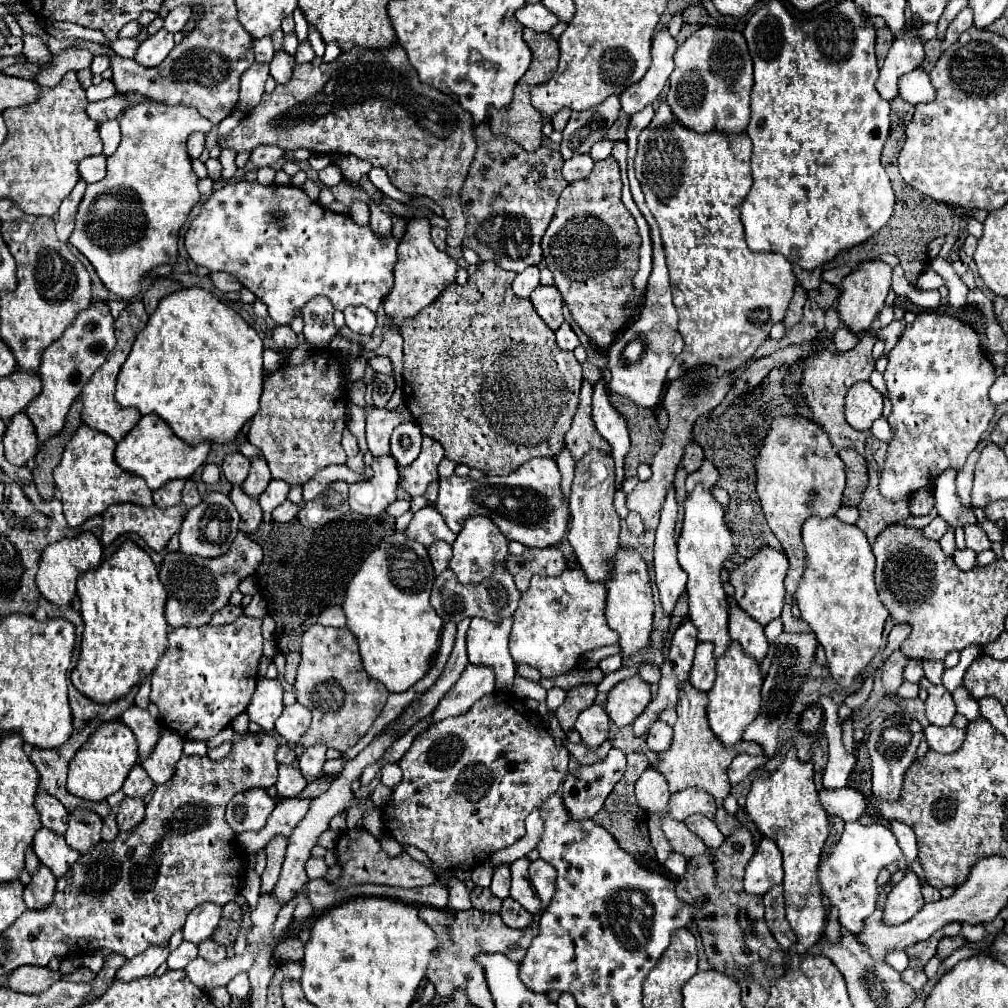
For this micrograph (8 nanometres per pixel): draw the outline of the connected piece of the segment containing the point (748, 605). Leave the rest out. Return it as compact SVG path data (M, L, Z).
M761 547L757 553L747 557L745 563L737 565L733 571L729 571L729 583L735 589L735 601L763 627L777 619L783 609L783 597L785 597L785 587L783 579L787 575L787 557L773 549L773 547Z

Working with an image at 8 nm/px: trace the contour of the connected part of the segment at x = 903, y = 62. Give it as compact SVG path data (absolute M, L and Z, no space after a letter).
M905 31L901 37L897 37L889 49L889 55L885 59L885 65L881 67L879 79L875 83L879 95L887 101L895 99L899 95L897 91L897 79L917 67L921 67L925 59L923 41L913 33Z

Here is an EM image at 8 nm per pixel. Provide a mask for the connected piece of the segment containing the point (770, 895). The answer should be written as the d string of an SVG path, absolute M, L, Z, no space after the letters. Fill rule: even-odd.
M783 885L771 887L765 895L763 895L763 903L765 903L765 921L767 927L771 929L773 937L777 939L777 943L781 945L781 949L789 949L795 943L795 935L785 919L785 901L783 901Z

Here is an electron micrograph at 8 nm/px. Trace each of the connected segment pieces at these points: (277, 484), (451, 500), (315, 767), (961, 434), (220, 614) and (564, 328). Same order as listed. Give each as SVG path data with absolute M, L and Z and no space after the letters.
M273 479L269 483L269 487L259 495L259 505L261 505L263 513L271 513L277 505L281 505L287 499L287 493L289 493L289 485Z
M535 457L505 477L483 477L473 481L451 475L439 483L441 487L435 507L455 533L461 531L465 519L473 515L485 515L487 519L493 519L493 523L497 523L497 527L501 527L501 531L505 531L511 541L517 541L525 547L553 547L567 535L571 511L567 499L563 497L557 461L551 457Z
M313 745L299 757L299 771L303 773L307 783L315 783L325 775L323 771L325 751L327 751L325 745Z
M937 313L917 315L915 323L903 331L899 343L891 349L889 365L885 369L885 383L893 403L893 411L887 419L893 437L889 441L879 483L879 493L885 499L911 499L919 489L933 489L937 477L945 469L961 469L965 465L967 455L977 447L997 411L997 405L989 399L989 389L995 379L995 367L983 353L971 325Z
M227 605L225 609L217 611L217 615L213 615L209 625L227 625L233 623L239 615L243 615L243 607L235 607L235 605Z
M563 323L563 325L555 331L555 335L557 335L557 345L559 345L561 349L573 351L575 347L579 347L579 339L577 339L577 335L573 333L573 329L571 329L567 323Z

